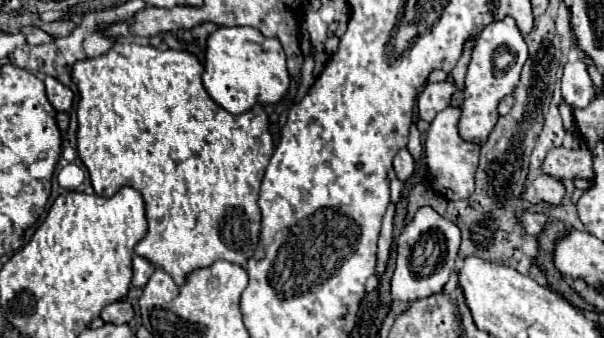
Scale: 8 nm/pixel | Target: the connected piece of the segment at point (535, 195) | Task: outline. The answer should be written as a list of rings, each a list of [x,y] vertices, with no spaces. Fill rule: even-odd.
[[[539,174],[533,182],[527,184],[527,188],[519,194],[519,198],[523,202],[529,204],[539,204],[539,202],[549,202],[549,204],[561,204],[565,196],[565,188],[559,180],[547,176],[547,174]]]

